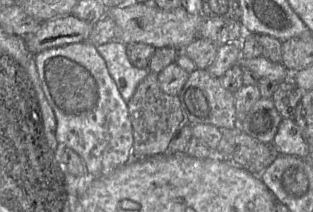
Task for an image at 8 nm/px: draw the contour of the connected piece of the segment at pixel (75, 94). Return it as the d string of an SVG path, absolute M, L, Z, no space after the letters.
M88 40L35 55L44 95L56 117L56 137L84 161L88 175L106 176L132 160L133 130L127 102L110 76L97 47Z

